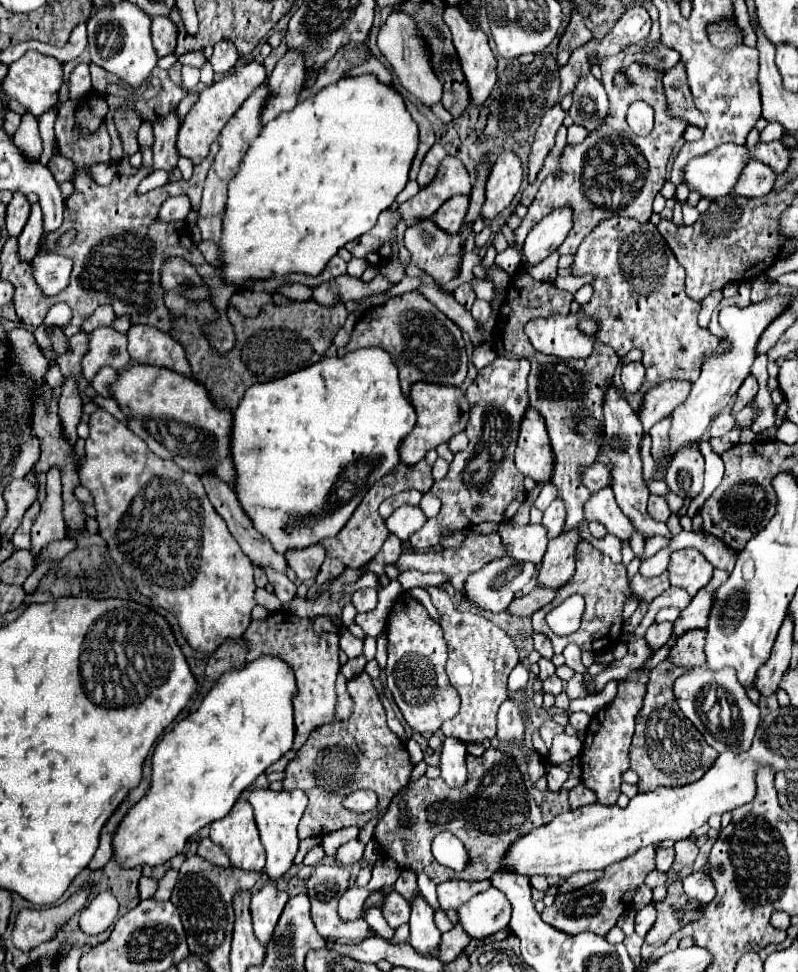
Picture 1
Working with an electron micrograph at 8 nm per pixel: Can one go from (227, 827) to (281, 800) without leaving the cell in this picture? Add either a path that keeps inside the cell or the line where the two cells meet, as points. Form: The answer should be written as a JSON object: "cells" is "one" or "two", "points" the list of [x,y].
{"cells":"two","points":[[248,800],[249,803],[251,803],[252,808],[254,809],[254,818],[261,838],[261,843],[263,844],[266,853],[266,865],[263,872]]}

